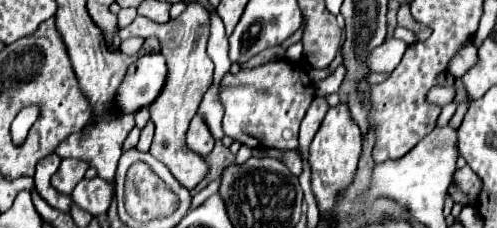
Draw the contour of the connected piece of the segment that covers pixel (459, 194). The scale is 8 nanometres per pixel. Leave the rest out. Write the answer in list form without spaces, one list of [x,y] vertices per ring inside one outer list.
[[[465,165],[463,169],[459,169],[453,176],[454,185],[451,185],[448,189],[454,203],[471,203],[477,195],[479,195],[479,189],[481,189],[481,183],[479,179],[475,177],[475,173],[471,173],[471,167]]]

